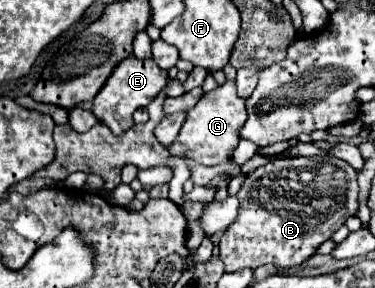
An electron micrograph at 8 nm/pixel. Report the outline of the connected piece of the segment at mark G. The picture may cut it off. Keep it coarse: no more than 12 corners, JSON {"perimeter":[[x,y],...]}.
{"perimeter":[[235,82],[201,96],[171,154],[205,166],[237,148],[247,120]]}

